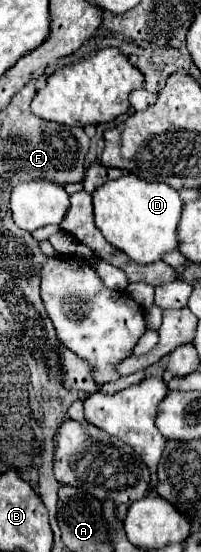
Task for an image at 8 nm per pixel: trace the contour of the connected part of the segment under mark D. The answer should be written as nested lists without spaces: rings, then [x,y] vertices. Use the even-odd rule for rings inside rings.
[[[127,173],[115,181],[107,181],[93,193],[97,229],[113,247],[121,249],[141,265],[159,261],[163,253],[177,249],[177,225],[181,219],[181,209],[183,201],[173,187],[165,183],[143,181],[141,177],[137,179],[133,173]]]

